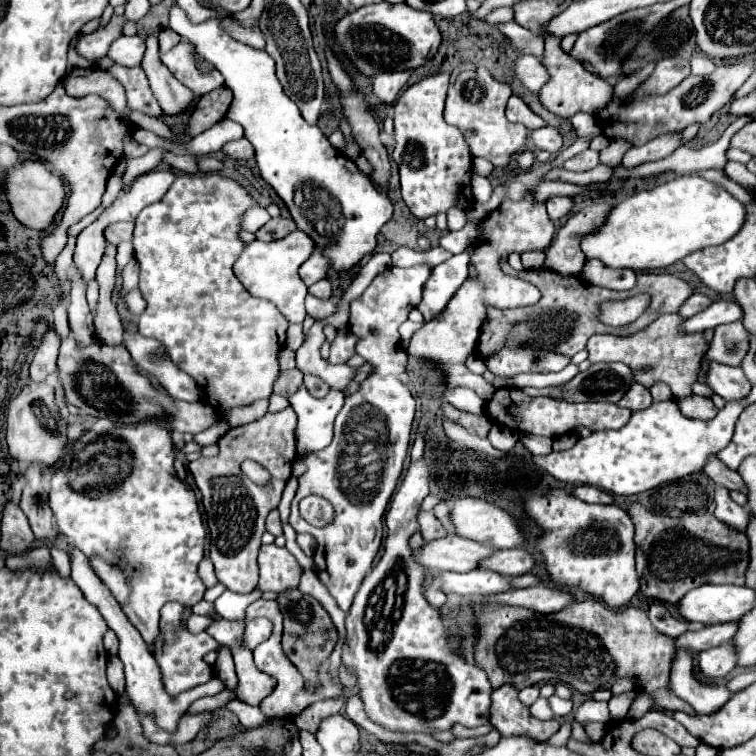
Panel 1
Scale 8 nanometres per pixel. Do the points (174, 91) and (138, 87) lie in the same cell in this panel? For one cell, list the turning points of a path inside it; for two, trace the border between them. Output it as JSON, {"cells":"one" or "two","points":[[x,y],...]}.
{"cells":"two","points":[[141,66],[147,76],[151,91],[164,113]]}

